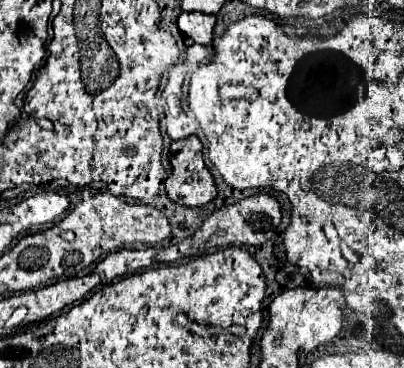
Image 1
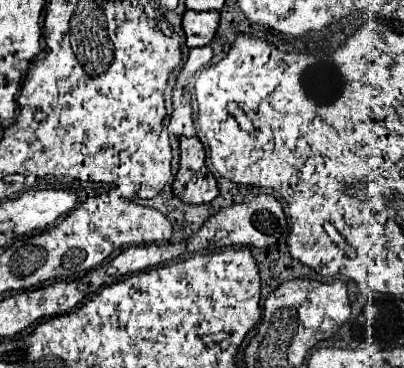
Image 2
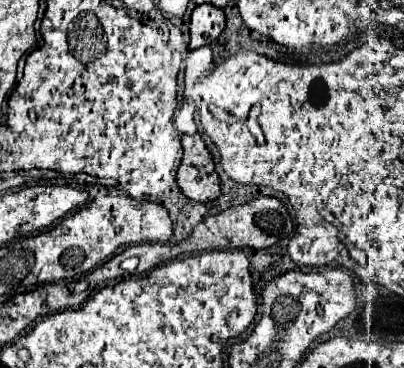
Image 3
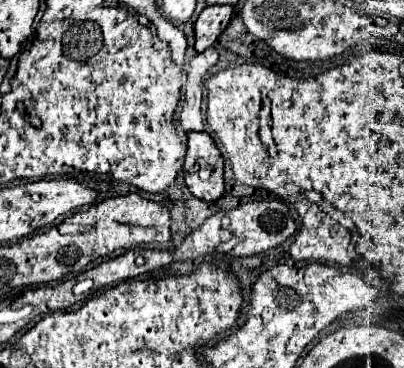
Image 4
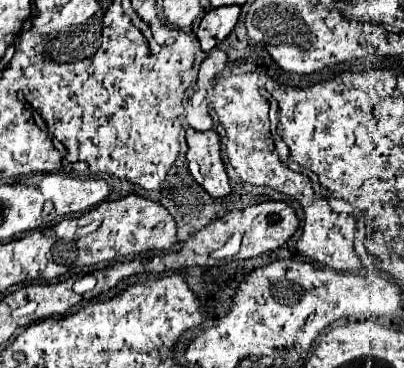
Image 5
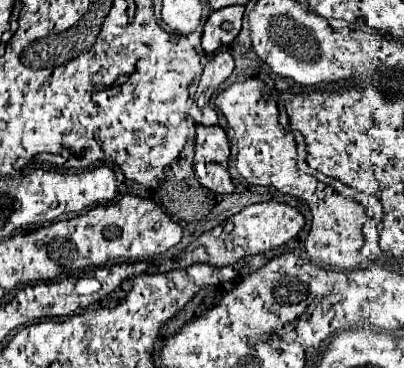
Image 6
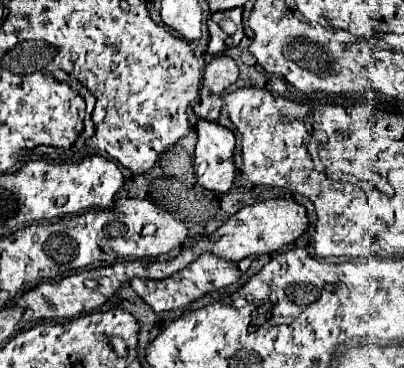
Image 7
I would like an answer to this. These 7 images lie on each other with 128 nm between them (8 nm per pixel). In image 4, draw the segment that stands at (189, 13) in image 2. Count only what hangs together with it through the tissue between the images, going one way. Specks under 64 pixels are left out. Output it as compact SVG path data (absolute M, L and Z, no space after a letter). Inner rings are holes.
M206 6L202 14L198 16L194 30L196 30L196 52L204 52L210 48L216 38L224 32L232 18L234 8L232 6Z

